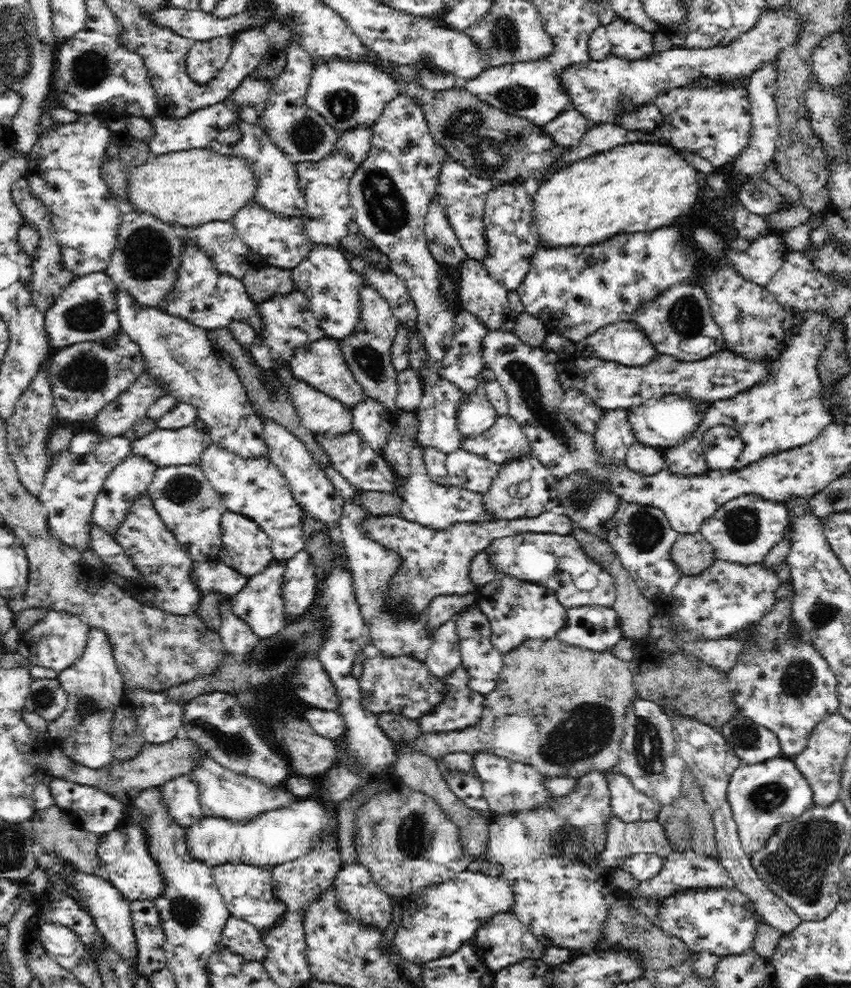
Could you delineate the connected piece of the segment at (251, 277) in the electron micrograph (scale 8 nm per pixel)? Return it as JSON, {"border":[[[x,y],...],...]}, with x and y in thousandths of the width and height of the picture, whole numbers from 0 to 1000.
{"border":[[[324,270],[295,272],[283,283],[297,304],[310,306],[324,298],[341,298],[348,294],[342,281],[342,273]]]}

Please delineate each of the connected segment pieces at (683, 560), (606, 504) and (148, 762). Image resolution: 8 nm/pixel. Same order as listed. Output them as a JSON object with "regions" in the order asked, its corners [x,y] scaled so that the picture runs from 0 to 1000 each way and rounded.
{"regions":[[[[823,538],[799,541],[790,552],[788,565],[801,581],[808,583],[827,579],[841,566],[839,554]]],[[[672,477],[671,480],[662,481],[656,486],[656,504],[658,505],[657,516],[670,524],[673,533],[689,535],[689,538],[714,548],[711,530],[726,518],[731,506],[723,501],[717,487],[710,487],[700,481],[693,481],[691,477]]],[[[204,747],[204,749],[190,753],[172,752],[160,766],[143,770],[133,769],[120,776],[86,775],[85,769],[75,765],[73,758],[66,757],[61,761],[56,760],[54,775],[59,785],[110,797],[120,800],[123,804],[150,813],[162,804],[169,803],[172,799],[188,798],[195,791],[209,785],[222,784],[226,777],[233,774],[236,768],[243,766],[246,764],[240,762],[228,749]]]]}

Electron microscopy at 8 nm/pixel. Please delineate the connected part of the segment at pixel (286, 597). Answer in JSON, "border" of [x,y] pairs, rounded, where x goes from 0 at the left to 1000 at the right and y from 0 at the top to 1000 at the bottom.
{"border":[[[360,557],[349,559],[336,569],[331,585],[333,621],[338,629],[360,621],[371,602],[368,567]]]}

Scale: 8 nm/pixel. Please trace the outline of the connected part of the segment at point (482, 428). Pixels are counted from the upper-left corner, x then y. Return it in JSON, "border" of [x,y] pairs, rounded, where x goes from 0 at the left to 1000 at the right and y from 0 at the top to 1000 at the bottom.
{"border":[[[558,397],[546,400],[539,408],[536,419],[538,435],[548,443],[563,442],[580,429],[585,422],[575,404]]]}

